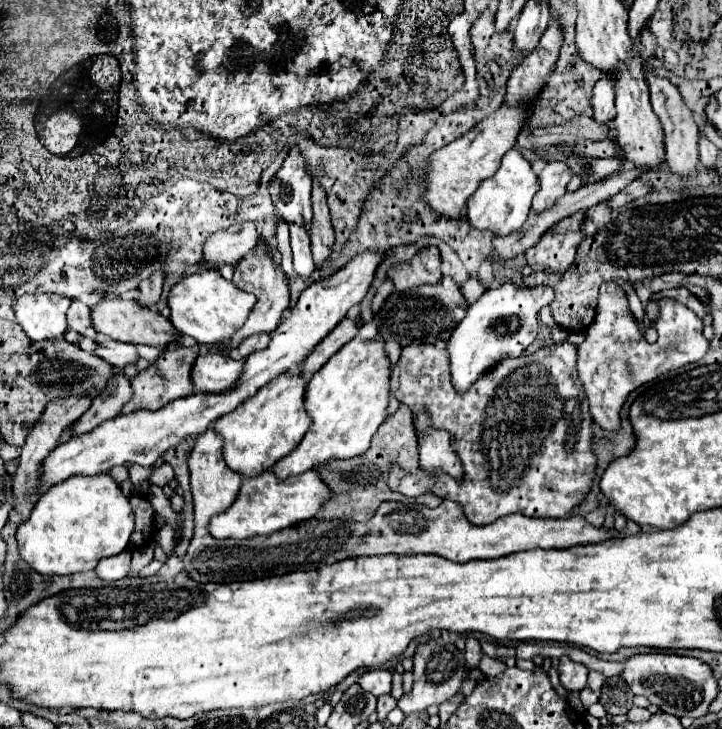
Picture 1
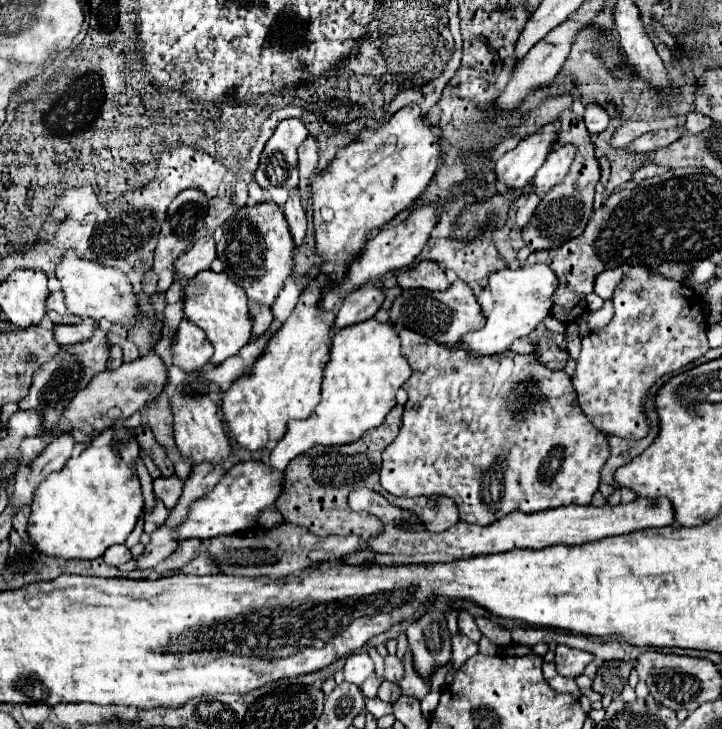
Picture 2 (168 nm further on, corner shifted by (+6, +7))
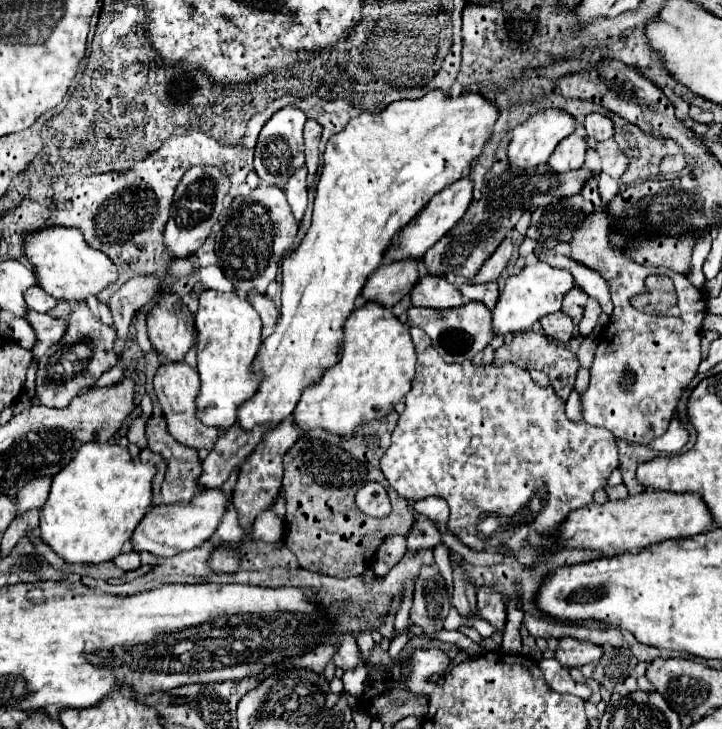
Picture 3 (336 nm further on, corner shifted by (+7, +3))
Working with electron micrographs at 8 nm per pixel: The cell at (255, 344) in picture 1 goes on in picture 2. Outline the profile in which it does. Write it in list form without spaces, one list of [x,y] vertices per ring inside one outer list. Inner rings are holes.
[[[250,304],[250,318],[252,318],[252,338],[262,336],[274,320],[270,308],[260,304]]]

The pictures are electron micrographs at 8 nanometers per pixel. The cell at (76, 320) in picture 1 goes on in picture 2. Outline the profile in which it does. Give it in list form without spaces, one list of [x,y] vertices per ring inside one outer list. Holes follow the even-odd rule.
[[[60,286],[52,290],[52,294],[48,298],[48,310],[54,310],[58,314],[68,314],[68,310],[64,306],[64,294],[60,294]]]

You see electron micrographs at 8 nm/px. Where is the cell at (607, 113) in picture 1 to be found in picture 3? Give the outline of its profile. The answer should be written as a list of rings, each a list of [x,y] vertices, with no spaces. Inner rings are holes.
[[[589,114],[583,122],[585,132],[589,138],[593,138],[595,142],[599,140],[607,140],[613,136],[613,122],[611,118],[603,116],[603,114]]]

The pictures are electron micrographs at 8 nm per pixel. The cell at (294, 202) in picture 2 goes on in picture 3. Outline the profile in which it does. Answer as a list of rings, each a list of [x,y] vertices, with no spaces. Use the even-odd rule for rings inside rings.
[[[301,166],[301,170],[295,170],[295,174],[285,184],[285,192],[295,218],[301,222],[307,208],[307,166]]]

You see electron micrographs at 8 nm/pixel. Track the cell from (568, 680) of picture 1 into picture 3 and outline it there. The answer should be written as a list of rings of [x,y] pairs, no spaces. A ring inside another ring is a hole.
[[[561,638],[555,650],[555,658],[567,668],[581,668],[589,662],[599,662],[603,648],[593,642],[579,642],[577,638]]]

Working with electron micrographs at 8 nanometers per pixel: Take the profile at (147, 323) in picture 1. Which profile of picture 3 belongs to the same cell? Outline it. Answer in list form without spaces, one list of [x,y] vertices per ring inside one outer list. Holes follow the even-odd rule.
[[[47,226],[43,230],[33,230],[25,234],[25,256],[35,266],[37,284],[57,300],[81,302],[87,296],[101,292],[103,288],[115,284],[117,268],[107,258],[107,254],[91,248],[83,234],[75,228],[65,226]]]

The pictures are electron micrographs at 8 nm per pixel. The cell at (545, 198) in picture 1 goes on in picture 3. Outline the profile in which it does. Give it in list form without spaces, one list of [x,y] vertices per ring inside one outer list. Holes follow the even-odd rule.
[[[575,132],[575,134],[563,138],[563,142],[559,142],[559,146],[555,148],[555,152],[549,158],[549,166],[557,174],[575,170],[575,168],[583,166],[585,152],[587,152],[587,140],[581,132]]]

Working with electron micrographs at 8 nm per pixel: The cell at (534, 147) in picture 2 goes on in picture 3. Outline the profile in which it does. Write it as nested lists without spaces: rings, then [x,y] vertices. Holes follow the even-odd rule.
[[[547,108],[531,114],[523,124],[513,128],[511,144],[509,144],[509,166],[513,168],[537,168],[541,162],[547,162],[553,154],[555,146],[569,134],[577,130],[577,120],[561,108]]]

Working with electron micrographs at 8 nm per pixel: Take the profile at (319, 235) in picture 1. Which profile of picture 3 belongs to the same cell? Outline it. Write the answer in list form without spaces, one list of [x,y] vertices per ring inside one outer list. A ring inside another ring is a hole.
[[[315,120],[305,122],[305,164],[309,168],[309,182],[315,178],[319,168],[319,140],[321,140],[321,126]]]

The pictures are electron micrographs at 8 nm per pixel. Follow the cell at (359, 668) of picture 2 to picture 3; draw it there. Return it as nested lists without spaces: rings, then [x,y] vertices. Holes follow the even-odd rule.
[[[351,634],[341,636],[341,642],[339,642],[339,648],[333,656],[333,662],[335,662],[335,666],[339,666],[343,670],[355,668],[355,664],[357,664],[357,642]]]

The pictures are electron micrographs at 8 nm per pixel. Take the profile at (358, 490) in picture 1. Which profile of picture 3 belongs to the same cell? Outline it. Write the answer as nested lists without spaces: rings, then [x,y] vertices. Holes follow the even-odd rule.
[[[391,412],[381,420],[359,426],[359,430],[365,432],[357,432],[353,436],[311,430],[311,434],[303,434],[285,454],[283,494],[287,502],[287,516],[283,542],[297,556],[301,568],[335,578],[361,576],[387,536],[409,534],[415,518],[413,510],[405,498],[399,498],[395,490],[387,486],[379,468],[379,458],[391,444],[391,432],[397,418],[399,414]],[[365,482],[379,482],[389,492],[393,506],[389,514],[389,528],[377,528],[377,520],[357,508],[355,492]]]

